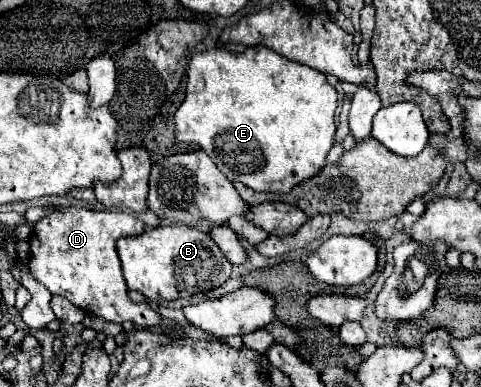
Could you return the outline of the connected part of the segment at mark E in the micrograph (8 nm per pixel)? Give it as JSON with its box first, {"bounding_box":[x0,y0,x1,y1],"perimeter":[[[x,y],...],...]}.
{"bounding_box":[174,46,336,192],"perimeter":[[[252,46],[242,54],[230,54],[224,48],[212,48],[200,54],[194,54],[192,60],[188,62],[188,84],[186,84],[186,98],[180,104],[180,108],[174,114],[174,124],[176,124],[176,140],[180,142],[194,142],[198,144],[212,160],[214,164],[224,172],[226,178],[230,178],[232,182],[238,180],[242,184],[246,184],[248,188],[256,190],[256,192],[290,192],[292,188],[296,188],[300,182],[316,176],[320,172],[320,168],[326,164],[326,154],[328,150],[334,146],[334,134],[336,134],[336,124],[334,124],[334,110],[336,110],[336,90],[328,84],[326,76],[310,66],[292,62],[280,54],[276,54],[270,48],[264,46]]]}

